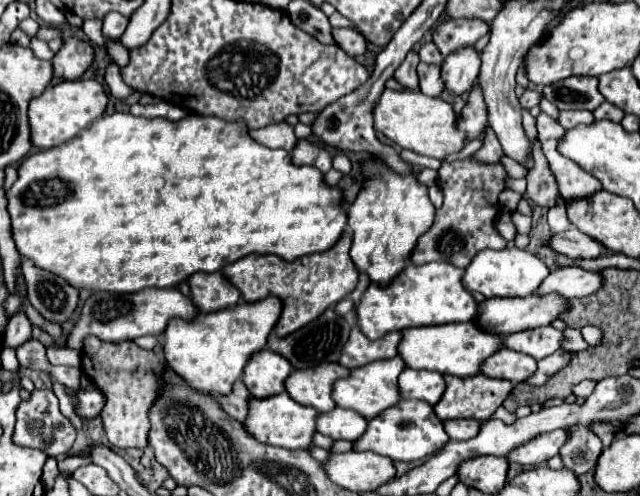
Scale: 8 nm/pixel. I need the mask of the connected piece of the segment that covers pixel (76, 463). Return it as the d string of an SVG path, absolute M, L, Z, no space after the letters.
M91 456L87 457L69 457L61 462L58 462L58 470L59 472L68 471L73 473L77 468L90 464L93 461L91 460Z

